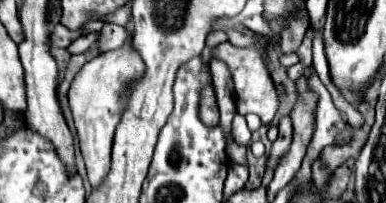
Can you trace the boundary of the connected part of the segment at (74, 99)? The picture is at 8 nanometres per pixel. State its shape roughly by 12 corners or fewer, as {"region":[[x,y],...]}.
{"region":[[133,26],[77,72],[69,106],[91,186],[109,172],[129,84]]}

